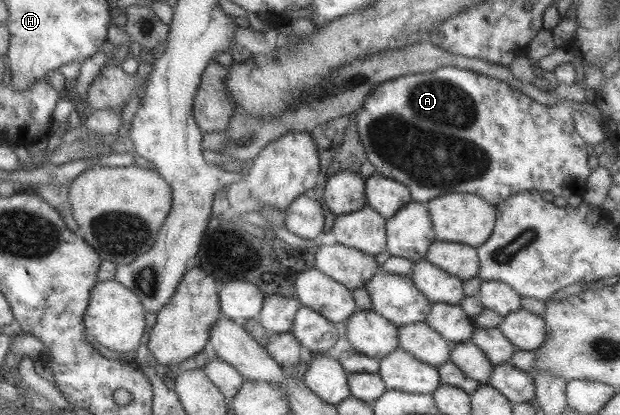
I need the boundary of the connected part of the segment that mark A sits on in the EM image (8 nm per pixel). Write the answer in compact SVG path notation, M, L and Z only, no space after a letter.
M440 67L433 71L403 75L377 84L356 111L356 128L359 141L363 145L363 151L365 151L365 157L367 157L369 163L373 163L376 173L405 185L406 189L410 192L412 201L425 205L432 198L440 197L445 195L445 193L469 193L477 195L484 201L487 201L487 203L496 206L505 201L507 197L525 191L546 191L553 194L553 196L561 196L565 200L571 195L582 196L585 192L585 181L590 173L589 165L587 165L590 147L583 141L580 135L575 133L572 113L577 110L585 110L589 115L592 115L592 118L603 124L604 117L601 115L600 109L595 107L595 105L587 104L586 102L578 103L577 101L561 101L552 106L541 105L527 97L524 93L517 91L511 85L507 85L504 81L473 73L471 70L456 67Z

